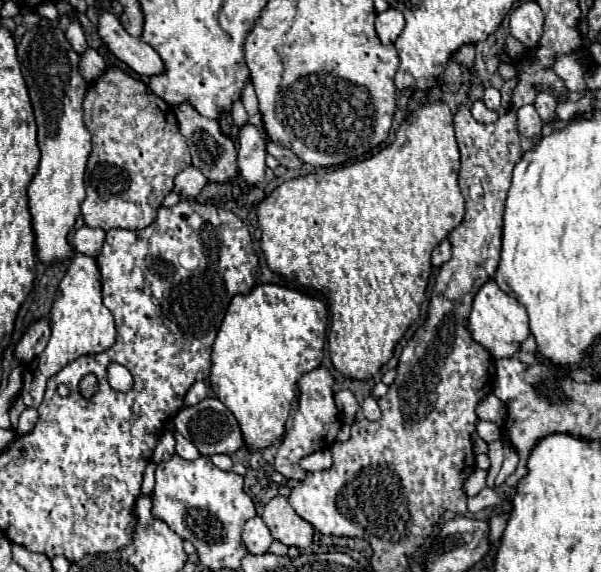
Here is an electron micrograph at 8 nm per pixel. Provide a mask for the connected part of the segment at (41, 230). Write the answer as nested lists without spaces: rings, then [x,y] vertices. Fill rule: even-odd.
[[[40,23],[22,35],[18,59],[32,99],[38,125],[38,147],[42,151],[40,167],[28,187],[32,229],[40,261],[52,263],[56,259],[72,257],[72,247],[66,237],[80,215],[80,203],[84,201],[84,169],[92,149],[90,131],[82,119],[86,81],[78,71],[80,55],[68,43],[66,33],[50,23]]]

